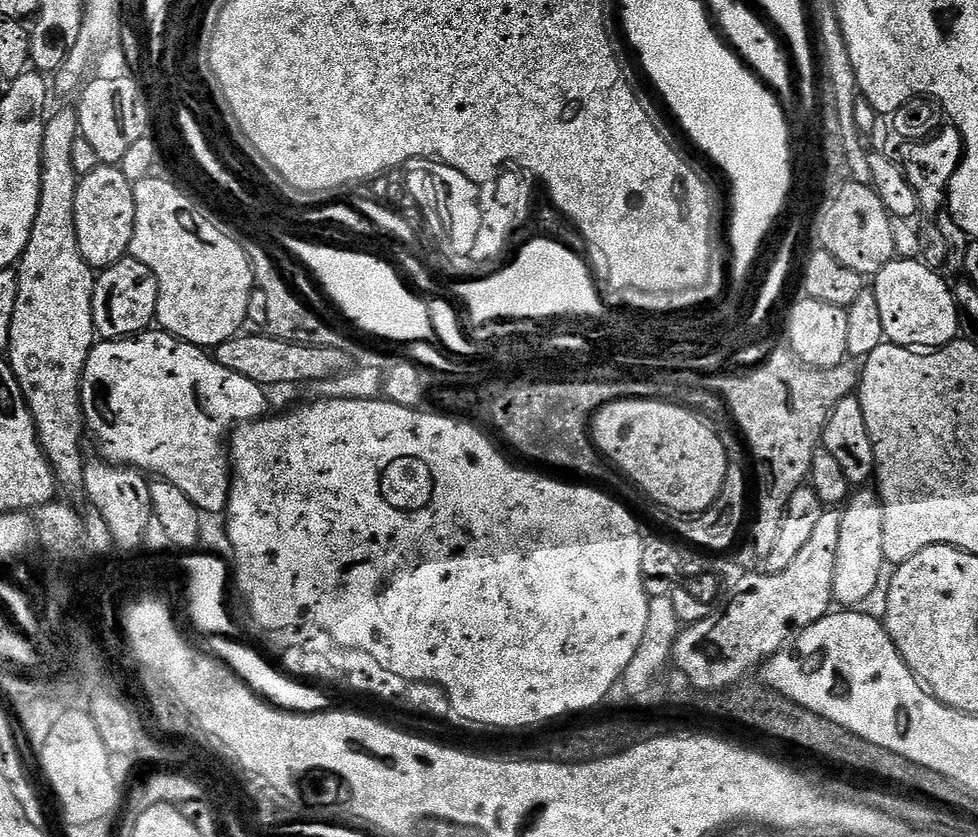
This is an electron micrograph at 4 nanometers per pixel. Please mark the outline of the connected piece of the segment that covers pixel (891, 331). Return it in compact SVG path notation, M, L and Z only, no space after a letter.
M897 258L874 277L874 291L878 302L878 315L882 317L884 338L887 343L903 348L944 348L961 335L952 288L934 269L920 263L919 259Z

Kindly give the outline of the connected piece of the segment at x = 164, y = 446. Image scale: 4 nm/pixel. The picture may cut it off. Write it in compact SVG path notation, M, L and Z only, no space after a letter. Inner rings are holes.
M149 330L123 340L101 339L93 344L80 383L84 426L87 435L96 439L100 451L97 453L110 464L139 468L145 474L174 482L204 514L223 513L228 507L232 469L226 434L241 424L261 419L269 411L264 392L267 391L250 378L226 370L215 355L163 330ZM204 408L220 408L220 420L215 420Z

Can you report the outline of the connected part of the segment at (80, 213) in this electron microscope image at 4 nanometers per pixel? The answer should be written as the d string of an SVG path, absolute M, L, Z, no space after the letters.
M101 166L80 177L78 194L74 198L74 226L82 258L93 270L103 270L129 255L128 247L134 238L134 190L132 183L118 166Z

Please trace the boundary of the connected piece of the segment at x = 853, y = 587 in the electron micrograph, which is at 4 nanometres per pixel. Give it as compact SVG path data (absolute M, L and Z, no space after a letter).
M856 490L843 505L838 530L838 559L834 562L834 590L832 595L837 605L852 610L878 592L878 574L886 563L882 546L884 544L884 507L880 505L875 491Z

